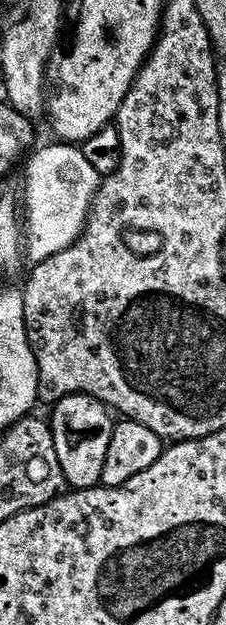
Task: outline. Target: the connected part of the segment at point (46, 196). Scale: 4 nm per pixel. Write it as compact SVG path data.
M53 142L31 153L32 158L26 168L26 204L24 203L24 256L29 263L36 265L45 262L50 256L61 254L80 238L87 225L92 201L100 190L102 177L96 168L88 162L81 147L74 144Z

